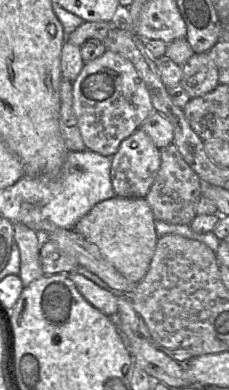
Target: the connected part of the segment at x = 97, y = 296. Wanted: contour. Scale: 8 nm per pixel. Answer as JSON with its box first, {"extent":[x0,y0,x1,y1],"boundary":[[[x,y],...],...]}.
{"extent":[68,273,118,318],"boundary":[[[79,273],[68,274],[81,295],[96,309],[110,318],[118,313],[118,293],[103,289]]]}

